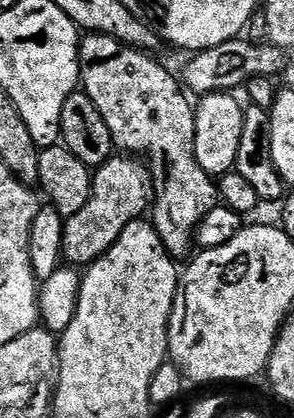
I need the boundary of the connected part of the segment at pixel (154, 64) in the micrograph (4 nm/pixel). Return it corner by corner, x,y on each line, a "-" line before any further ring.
86,34
81,37
78,63
82,66
80,77
84,93
95,103
97,110
111,132
113,147
126,154
143,152
144,163
150,173
152,185
152,223
158,238
175,261
182,262
191,255
190,244
195,243
198,223
219,203
218,185
215,177
200,168
194,153
196,138
196,108
191,97
184,91
179,77
174,76
158,60
153,60
149,51
121,44
116,38
101,34

